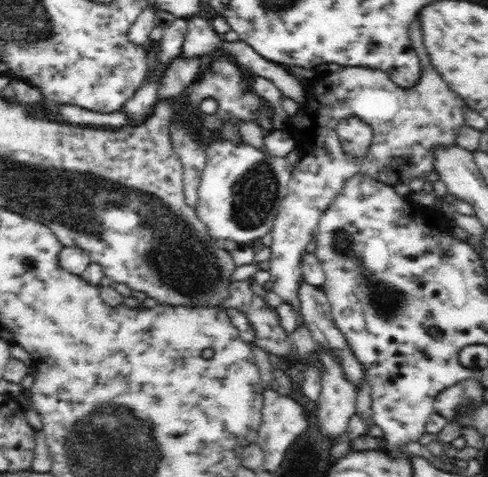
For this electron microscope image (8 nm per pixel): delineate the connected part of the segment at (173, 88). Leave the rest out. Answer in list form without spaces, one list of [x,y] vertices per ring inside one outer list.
[[[200,57],[174,59],[161,80],[157,103],[180,95],[200,72]]]

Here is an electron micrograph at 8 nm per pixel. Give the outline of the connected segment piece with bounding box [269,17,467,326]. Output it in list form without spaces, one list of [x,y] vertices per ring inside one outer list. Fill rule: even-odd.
[[[417,17],[408,28],[408,36],[411,40],[411,48],[416,51],[420,59],[422,77],[419,84],[410,89],[400,88],[389,80],[388,74],[367,67],[342,67],[338,72],[329,72],[323,69],[316,74],[314,73],[310,77],[310,84],[304,86],[305,104],[299,106],[299,114],[294,119],[288,118],[287,120],[286,130],[296,140],[296,150],[300,152],[301,158],[292,168],[288,194],[284,197],[270,230],[272,244],[269,246],[271,248],[269,273],[270,280],[272,280],[271,290],[280,296],[282,302],[291,304],[293,309],[297,310],[297,326],[304,323],[300,312],[300,297],[298,297],[298,288],[303,280],[301,258],[306,253],[306,246],[314,237],[323,213],[330,207],[336,196],[342,192],[345,182],[360,172],[371,176],[374,180],[392,186],[402,182],[408,183],[412,178],[424,177],[434,168],[436,148],[456,145],[460,128],[466,125],[467,105],[433,68],[422,40],[420,19]],[[350,117],[362,120],[370,125],[373,131],[370,149],[358,162],[352,161],[350,155],[344,154],[340,138],[336,133],[336,126],[340,120]]]

